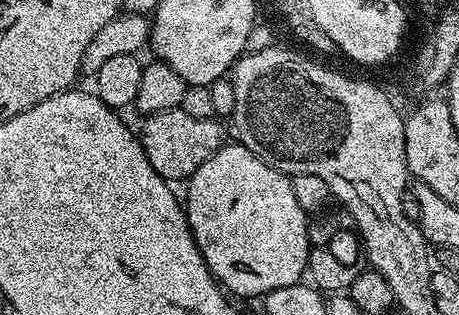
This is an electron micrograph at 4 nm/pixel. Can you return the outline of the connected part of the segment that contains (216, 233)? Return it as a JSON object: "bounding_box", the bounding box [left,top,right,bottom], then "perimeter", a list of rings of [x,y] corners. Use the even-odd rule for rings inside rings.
{"bounding_box":[186,143,309,298],"perimeter":[[[225,143],[194,175],[189,177],[186,182],[188,188],[188,201],[186,197],[186,212],[188,214],[188,226],[192,228],[192,234],[196,240],[198,251],[202,259],[208,265],[208,269],[214,274],[217,281],[229,294],[237,293],[240,297],[263,298],[264,294],[270,291],[278,291],[278,287],[290,287],[297,284],[305,276],[308,267],[308,219],[309,214],[305,213],[302,207],[298,207],[298,199],[294,199],[294,187],[289,174],[280,173],[274,167],[270,167],[266,161],[258,159],[246,146],[239,143]]]}

